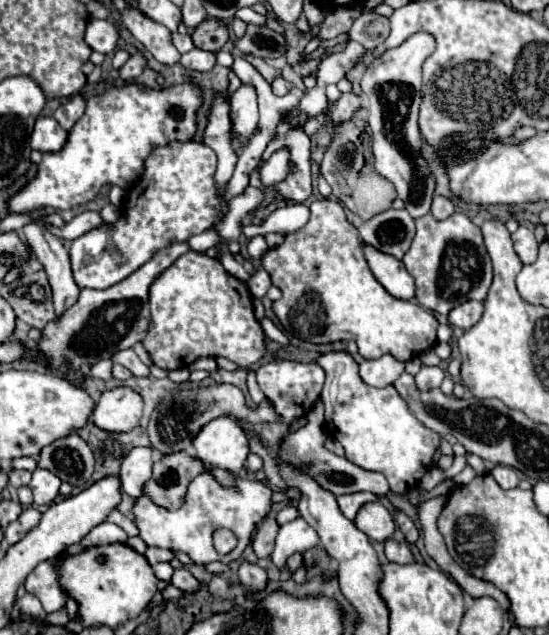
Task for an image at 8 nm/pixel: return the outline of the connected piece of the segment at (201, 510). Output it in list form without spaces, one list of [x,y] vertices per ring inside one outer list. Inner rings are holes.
[[[200,474],[190,482],[186,500],[180,510],[170,512],[166,508],[152,504],[146,496],[140,496],[136,500],[134,514],[136,514],[136,526],[140,530],[140,538],[148,546],[166,548],[172,552],[176,550],[186,552],[190,560],[196,564],[208,564],[214,560],[230,564],[232,560],[238,560],[242,556],[244,548],[250,544],[252,528],[256,528],[258,522],[266,518],[271,508],[272,490],[258,480],[238,478],[234,488],[224,488],[210,474]],[[216,528],[228,528],[238,536],[236,548],[226,556],[218,556],[218,552],[212,546],[212,532]]]

